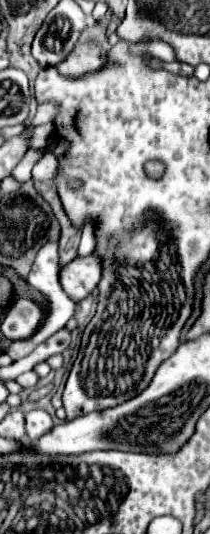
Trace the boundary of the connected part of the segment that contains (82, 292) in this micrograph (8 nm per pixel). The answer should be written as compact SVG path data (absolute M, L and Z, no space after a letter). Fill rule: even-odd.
M90 253L86 257L76 257L72 263L62 267L60 283L64 291L78 303L98 287L100 273L102 273L102 259Z

